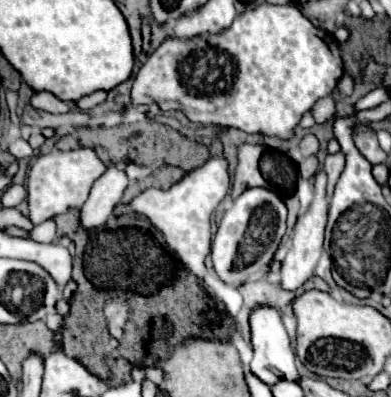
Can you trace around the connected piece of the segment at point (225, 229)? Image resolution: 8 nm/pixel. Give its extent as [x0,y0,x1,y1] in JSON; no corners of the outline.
[211,187,287,287]

